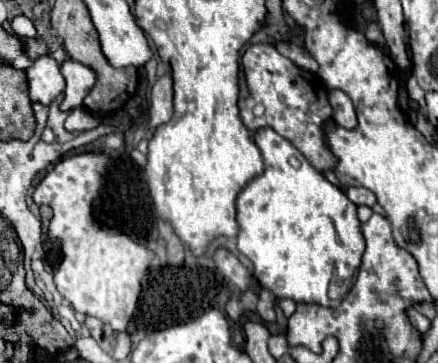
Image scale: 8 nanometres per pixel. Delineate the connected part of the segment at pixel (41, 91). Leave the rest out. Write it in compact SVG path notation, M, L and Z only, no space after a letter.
M49 55L35 59L33 65L25 71L25 75L31 101L51 105L51 101L55 101L55 97L65 89L65 79L59 71L59 65Z

